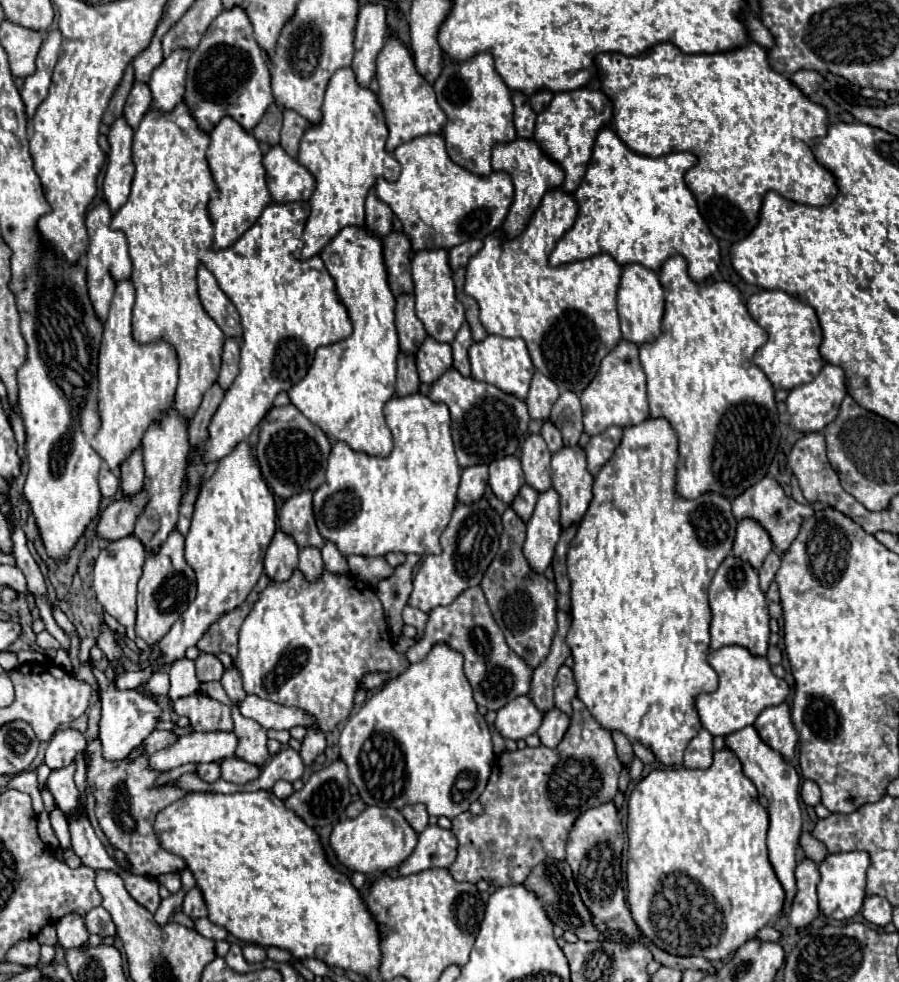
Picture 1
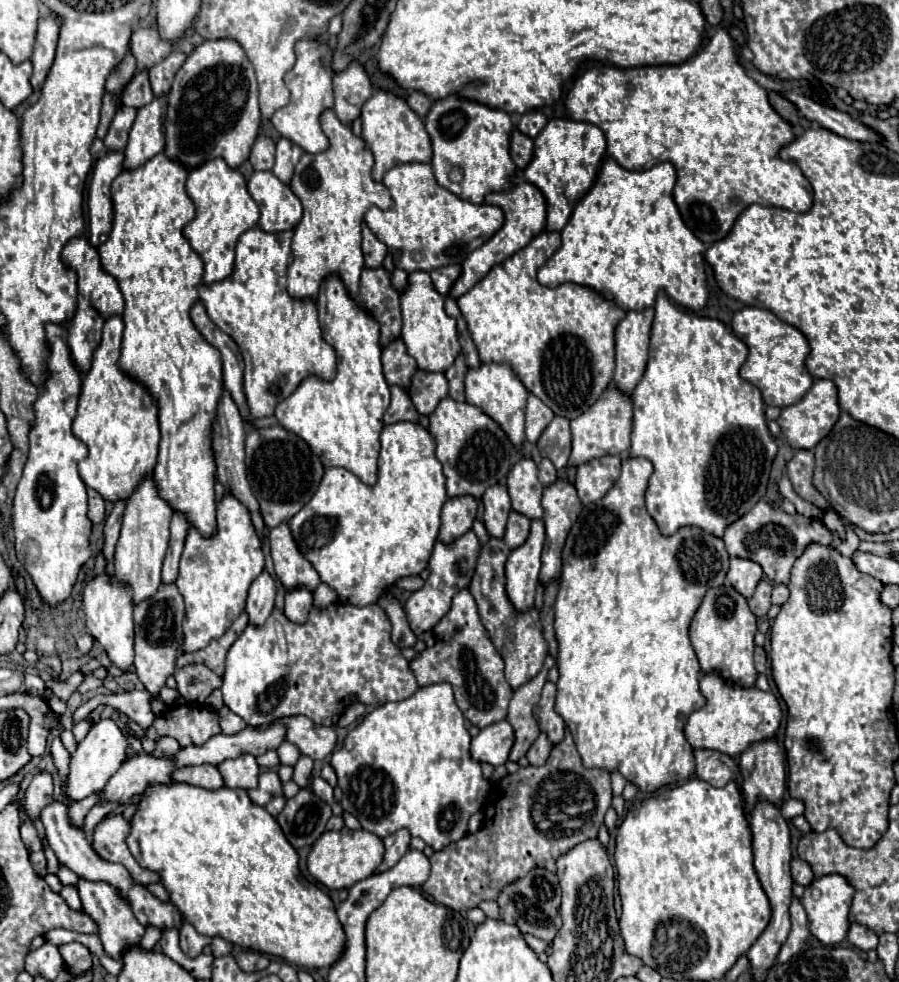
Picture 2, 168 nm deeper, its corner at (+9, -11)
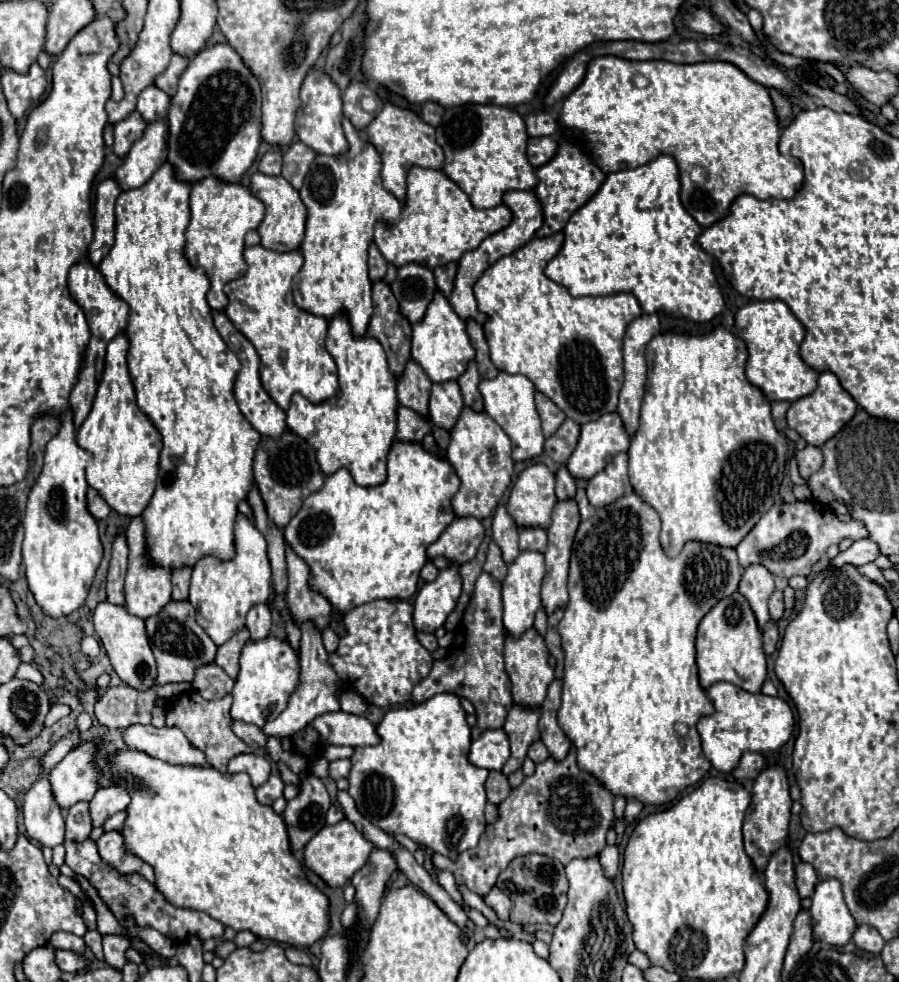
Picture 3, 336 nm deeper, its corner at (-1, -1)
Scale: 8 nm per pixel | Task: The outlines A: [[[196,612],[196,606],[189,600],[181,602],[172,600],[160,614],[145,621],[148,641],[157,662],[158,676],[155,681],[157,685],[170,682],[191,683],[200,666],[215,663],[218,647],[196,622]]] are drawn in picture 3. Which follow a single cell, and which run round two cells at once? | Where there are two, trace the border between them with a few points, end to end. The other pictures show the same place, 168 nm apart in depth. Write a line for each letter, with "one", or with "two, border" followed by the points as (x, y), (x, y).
A: one

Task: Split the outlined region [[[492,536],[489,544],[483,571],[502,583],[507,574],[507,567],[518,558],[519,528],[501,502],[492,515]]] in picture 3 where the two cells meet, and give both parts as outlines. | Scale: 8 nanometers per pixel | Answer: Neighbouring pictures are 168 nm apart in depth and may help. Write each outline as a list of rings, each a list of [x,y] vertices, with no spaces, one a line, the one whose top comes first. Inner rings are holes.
[[[504,502],[495,508],[492,517],[491,541],[494,541],[500,548],[504,563],[507,566],[512,565],[521,552],[519,549],[519,528],[506,511]]]
[[[491,541],[487,550],[486,561],[483,564],[483,571],[491,574],[493,578],[502,583],[507,574],[507,567],[502,559],[500,548],[494,541]]]

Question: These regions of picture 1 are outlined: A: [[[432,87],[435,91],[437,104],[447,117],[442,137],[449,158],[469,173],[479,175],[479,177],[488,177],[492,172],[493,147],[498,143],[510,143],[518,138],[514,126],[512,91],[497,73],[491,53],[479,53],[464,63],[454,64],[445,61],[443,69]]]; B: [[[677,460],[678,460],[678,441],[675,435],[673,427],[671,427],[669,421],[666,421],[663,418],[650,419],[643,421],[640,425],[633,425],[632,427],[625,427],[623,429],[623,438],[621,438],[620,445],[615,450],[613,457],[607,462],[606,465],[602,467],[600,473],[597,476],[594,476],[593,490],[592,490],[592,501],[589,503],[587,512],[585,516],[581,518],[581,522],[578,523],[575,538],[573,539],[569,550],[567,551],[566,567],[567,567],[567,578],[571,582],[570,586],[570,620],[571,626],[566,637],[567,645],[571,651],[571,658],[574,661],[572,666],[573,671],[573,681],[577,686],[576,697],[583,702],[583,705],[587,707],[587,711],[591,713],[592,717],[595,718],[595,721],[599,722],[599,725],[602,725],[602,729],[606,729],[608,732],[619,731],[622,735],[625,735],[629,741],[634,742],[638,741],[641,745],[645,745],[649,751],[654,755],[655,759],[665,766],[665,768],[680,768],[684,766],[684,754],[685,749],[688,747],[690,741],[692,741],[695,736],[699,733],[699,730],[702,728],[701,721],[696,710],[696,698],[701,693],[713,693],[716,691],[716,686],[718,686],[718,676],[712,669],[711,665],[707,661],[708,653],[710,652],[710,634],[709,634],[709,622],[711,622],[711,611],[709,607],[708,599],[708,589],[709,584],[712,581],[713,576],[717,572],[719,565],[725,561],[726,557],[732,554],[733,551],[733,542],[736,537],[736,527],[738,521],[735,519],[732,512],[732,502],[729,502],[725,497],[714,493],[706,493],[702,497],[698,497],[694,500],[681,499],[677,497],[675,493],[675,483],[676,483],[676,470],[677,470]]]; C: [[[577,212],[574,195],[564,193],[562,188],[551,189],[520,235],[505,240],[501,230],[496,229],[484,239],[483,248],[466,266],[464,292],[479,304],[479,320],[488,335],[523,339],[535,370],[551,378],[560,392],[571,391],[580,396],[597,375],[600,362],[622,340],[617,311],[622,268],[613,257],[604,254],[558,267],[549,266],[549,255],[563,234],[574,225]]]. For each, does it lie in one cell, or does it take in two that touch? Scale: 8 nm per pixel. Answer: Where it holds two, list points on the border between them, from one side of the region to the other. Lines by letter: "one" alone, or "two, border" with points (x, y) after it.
A: one
B: one
C: one

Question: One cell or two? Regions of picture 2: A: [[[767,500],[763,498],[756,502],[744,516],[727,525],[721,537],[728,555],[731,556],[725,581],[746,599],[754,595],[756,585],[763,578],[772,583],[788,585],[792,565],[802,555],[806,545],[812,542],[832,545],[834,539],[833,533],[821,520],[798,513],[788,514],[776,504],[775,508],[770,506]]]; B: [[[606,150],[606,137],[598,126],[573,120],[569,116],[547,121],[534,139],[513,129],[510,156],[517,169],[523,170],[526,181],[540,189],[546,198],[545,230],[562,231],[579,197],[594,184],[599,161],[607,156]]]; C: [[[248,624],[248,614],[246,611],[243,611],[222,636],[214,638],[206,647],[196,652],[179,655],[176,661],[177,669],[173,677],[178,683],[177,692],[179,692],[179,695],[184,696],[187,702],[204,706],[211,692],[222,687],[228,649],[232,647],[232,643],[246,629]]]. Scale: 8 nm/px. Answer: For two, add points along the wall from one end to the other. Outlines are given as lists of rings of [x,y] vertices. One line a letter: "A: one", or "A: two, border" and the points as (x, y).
A: two, border (731, 557), (740, 556), (752, 559), (761, 567), (764, 577)
B: two, border (533, 139), (532, 154), (523, 170)
C: two, border (177, 669), (192, 662), (203, 663), (222, 677)

